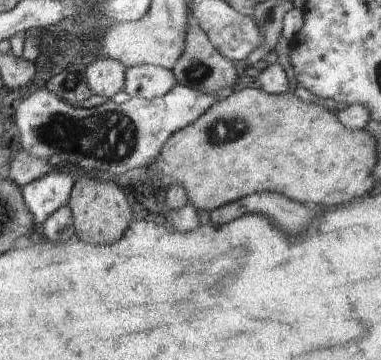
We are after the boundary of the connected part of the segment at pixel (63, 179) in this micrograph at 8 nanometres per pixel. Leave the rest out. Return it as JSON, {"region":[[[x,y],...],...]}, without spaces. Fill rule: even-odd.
{"region":[[[56,169],[22,186],[23,200],[35,223],[45,222],[53,212],[68,204],[74,181]]]}

